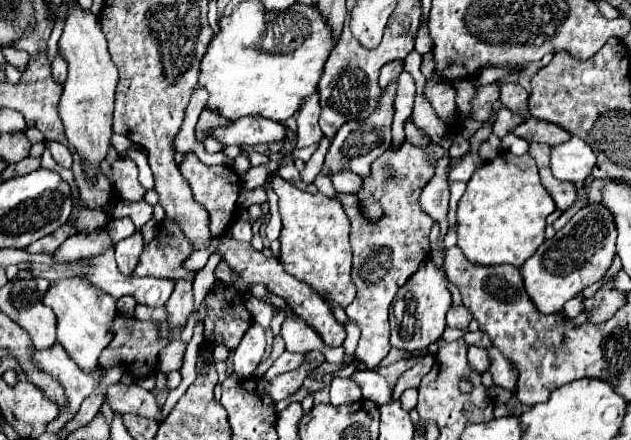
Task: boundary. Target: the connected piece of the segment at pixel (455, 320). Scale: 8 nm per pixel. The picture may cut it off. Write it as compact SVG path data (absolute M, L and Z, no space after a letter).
M463 305L451 307L451 309L447 311L447 325L449 325L449 327L467 329L467 325L471 323L471 319L473 319L473 315L471 315Z

